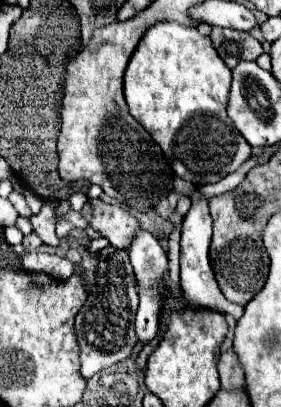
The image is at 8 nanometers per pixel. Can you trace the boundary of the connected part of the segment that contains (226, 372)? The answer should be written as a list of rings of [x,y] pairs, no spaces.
[[[232,349],[220,355],[218,373],[220,373],[220,383],[222,383],[224,389],[228,389],[228,391],[234,391],[236,387],[242,389],[244,371],[242,371],[242,367],[238,363],[238,357],[236,357],[236,353]]]

